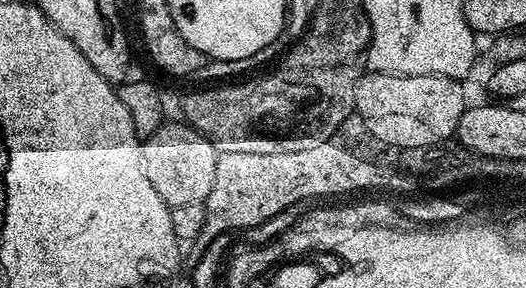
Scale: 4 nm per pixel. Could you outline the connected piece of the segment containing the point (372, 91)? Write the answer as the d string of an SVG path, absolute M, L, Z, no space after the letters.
M366 72L354 87L354 110L382 144L395 149L441 145L457 133L460 118L468 107L463 86L459 80L440 75L396 76Z

